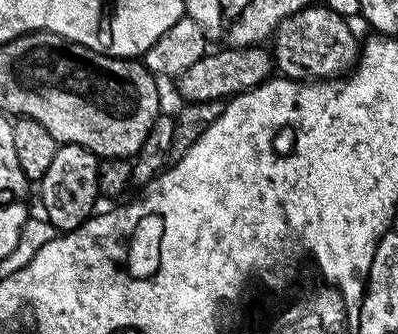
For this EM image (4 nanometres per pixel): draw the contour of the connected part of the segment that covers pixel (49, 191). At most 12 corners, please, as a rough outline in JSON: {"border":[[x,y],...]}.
{"border":[[63,144],[39,181],[42,215],[60,233],[99,201],[93,152]]}

